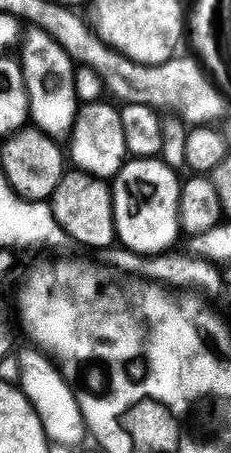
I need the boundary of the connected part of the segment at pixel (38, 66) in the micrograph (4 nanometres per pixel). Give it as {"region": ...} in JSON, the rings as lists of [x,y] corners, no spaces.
{"region":[[[29,29],[21,48],[20,63],[27,84],[29,117],[33,125],[55,140],[69,137],[80,107],[76,95],[75,62],[44,30]]]}

